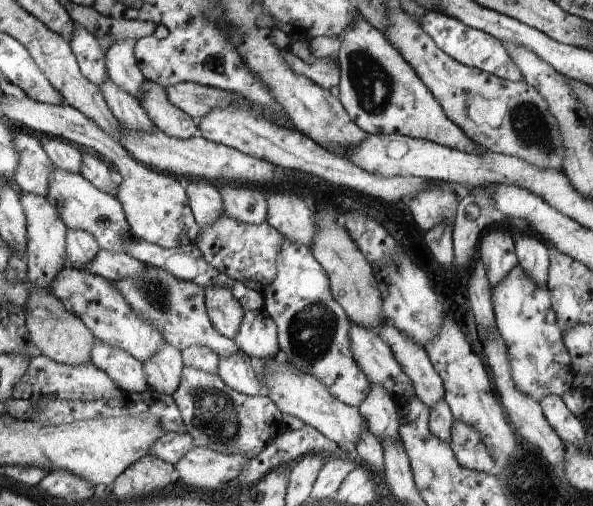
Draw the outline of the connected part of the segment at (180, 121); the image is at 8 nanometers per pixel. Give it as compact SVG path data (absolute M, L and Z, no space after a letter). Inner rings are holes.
M147 81L144 84L144 95L140 102L154 124L172 137L187 140L199 128L193 117L168 97L168 90L156 82Z

